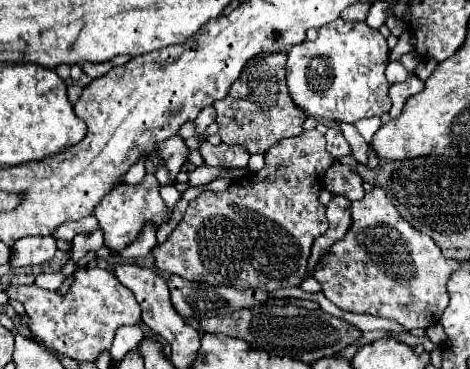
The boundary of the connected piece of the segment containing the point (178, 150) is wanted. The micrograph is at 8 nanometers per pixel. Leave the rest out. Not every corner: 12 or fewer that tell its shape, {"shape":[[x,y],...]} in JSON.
{"shape":[[180,135],[158,145],[160,159],[174,181],[188,147]]}

